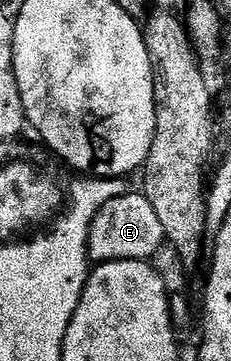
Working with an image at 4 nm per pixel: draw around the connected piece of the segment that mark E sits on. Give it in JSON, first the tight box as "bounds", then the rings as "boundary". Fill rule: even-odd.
{"bounds":[87,191,165,263],"boundary":[[[128,191],[125,195],[109,199],[109,203],[105,203],[97,211],[89,231],[87,252],[90,253],[92,262],[95,263],[104,261],[150,262],[152,260],[151,256],[159,248],[164,248],[164,245],[165,238],[163,236],[163,228],[161,227],[161,219],[157,219],[157,211],[153,211],[153,203],[149,203],[149,199],[141,191]]]}

